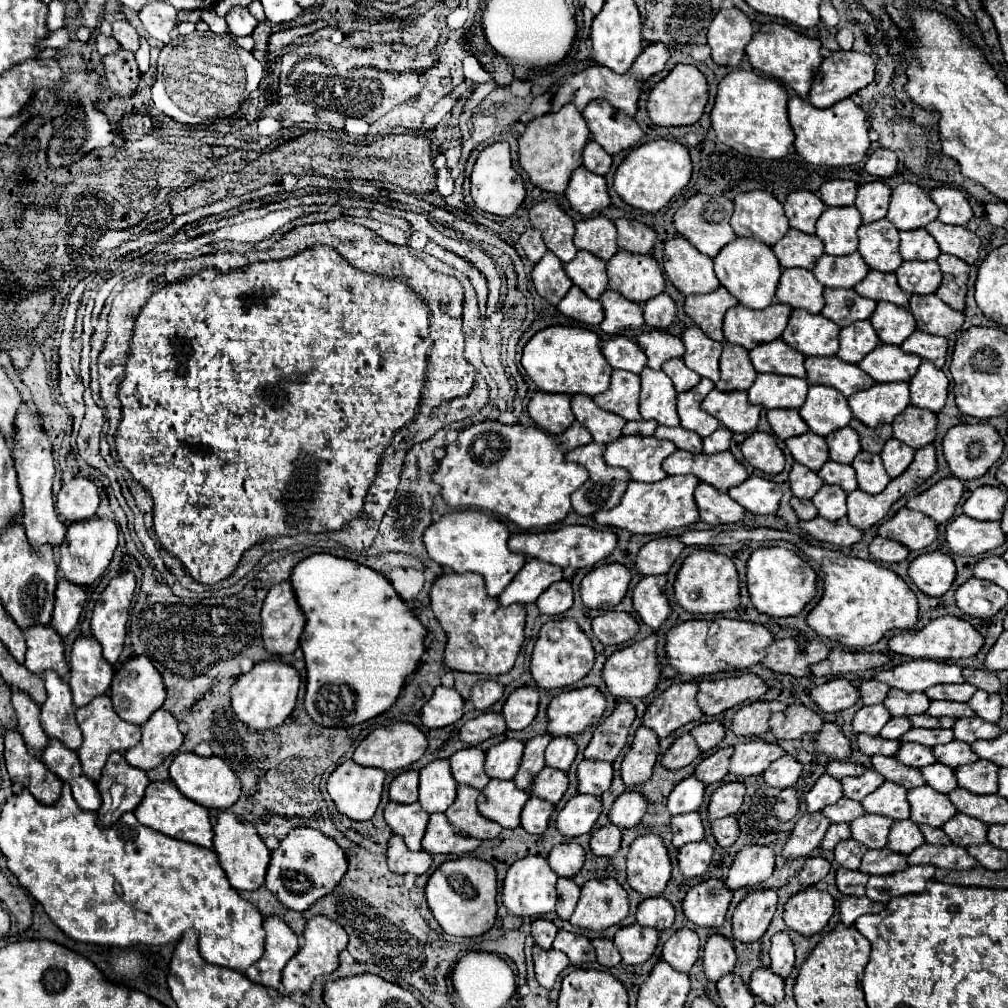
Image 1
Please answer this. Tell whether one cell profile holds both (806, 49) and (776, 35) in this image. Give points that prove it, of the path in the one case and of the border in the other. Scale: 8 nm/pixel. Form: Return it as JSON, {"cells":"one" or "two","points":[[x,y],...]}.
{"cells":"one","points":[[788,51]]}

